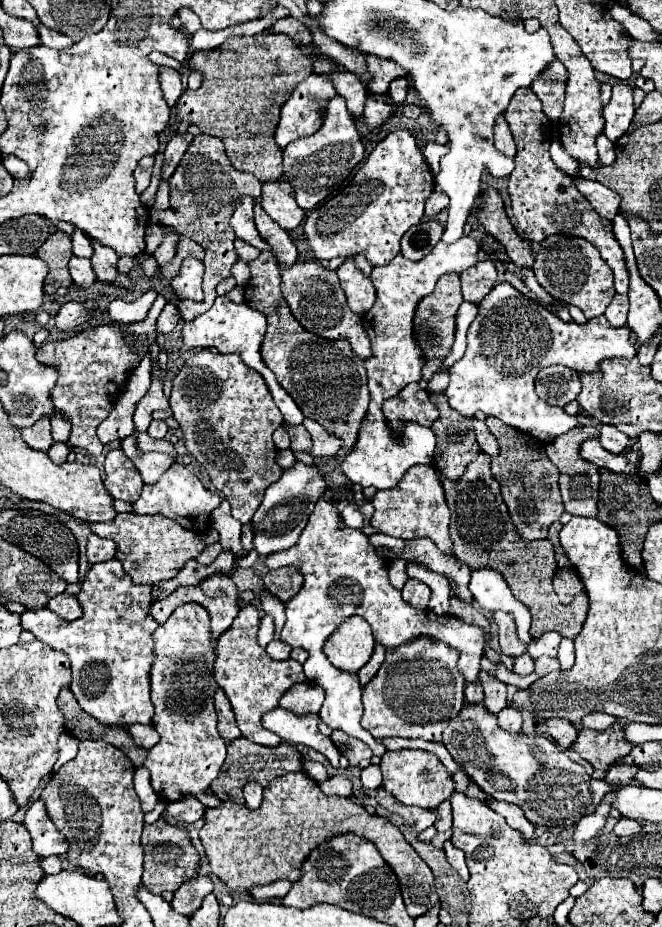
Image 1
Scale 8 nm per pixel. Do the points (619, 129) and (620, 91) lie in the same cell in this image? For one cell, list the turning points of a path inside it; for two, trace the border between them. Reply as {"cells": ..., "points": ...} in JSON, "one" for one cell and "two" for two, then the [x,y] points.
{"cells":"one","points":[[627,117]]}

